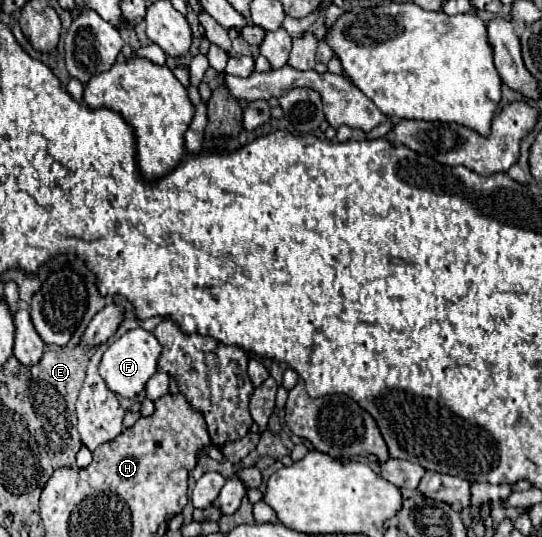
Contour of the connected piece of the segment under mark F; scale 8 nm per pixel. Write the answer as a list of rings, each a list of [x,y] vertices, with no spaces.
[[[141,327],[131,329],[107,347],[107,351],[103,353],[101,365],[99,365],[99,373],[113,393],[133,399],[139,391],[145,389],[145,383],[149,381],[149,377],[153,377],[157,373],[159,351],[161,351],[161,347],[153,333],[149,333]]]

